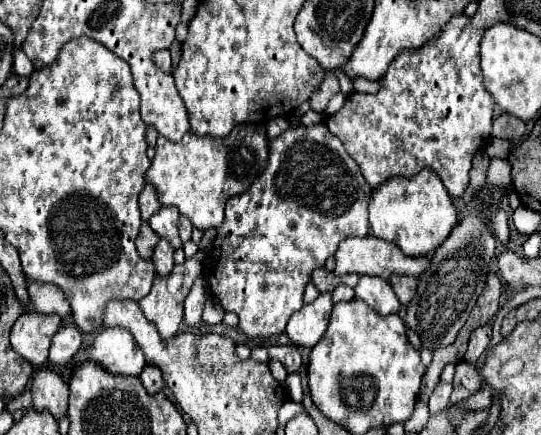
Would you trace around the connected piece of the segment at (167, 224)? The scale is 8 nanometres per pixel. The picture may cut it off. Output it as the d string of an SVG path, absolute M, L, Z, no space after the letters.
M160 207L160 211L156 211L148 219L148 223L160 237L178 241L178 217L180 217L180 213L176 207Z

